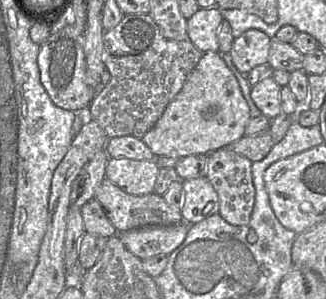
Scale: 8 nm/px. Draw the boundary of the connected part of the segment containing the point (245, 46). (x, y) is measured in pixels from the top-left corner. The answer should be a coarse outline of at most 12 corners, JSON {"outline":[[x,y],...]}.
{"outline":[[257,29],[235,38],[229,53],[248,74],[268,64],[271,41]]}

